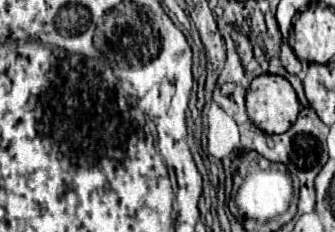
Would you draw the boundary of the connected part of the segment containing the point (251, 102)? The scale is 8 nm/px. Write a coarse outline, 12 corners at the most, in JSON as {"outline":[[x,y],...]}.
{"outline":[[281,75],[247,89],[247,115],[265,133],[285,133],[299,99]]}

